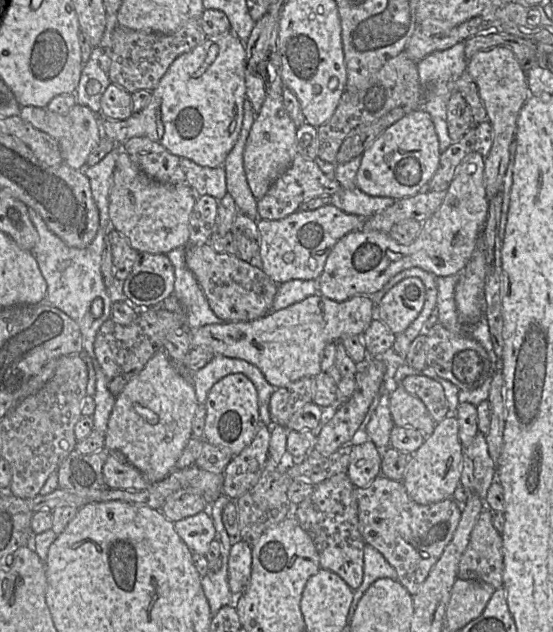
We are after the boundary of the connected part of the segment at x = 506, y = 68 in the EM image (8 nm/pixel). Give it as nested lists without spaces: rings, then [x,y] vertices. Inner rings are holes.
[[[503,46],[478,51],[469,60],[467,73],[478,87],[479,96],[493,130],[493,142],[484,159],[483,181],[488,201],[496,194],[502,195],[502,182],[510,163],[510,145],[515,137],[518,114],[531,95],[526,76],[513,52]]]

